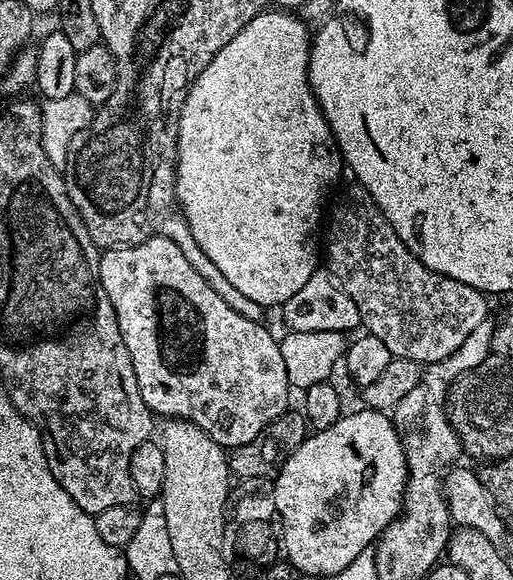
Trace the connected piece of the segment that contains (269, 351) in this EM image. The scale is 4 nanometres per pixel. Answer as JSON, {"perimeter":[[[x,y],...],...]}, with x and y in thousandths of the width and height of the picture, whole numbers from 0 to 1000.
{"perimeter":[[[302,403],[271,421],[205,429],[191,443],[191,484],[203,493],[203,507],[211,507],[211,521],[218,521],[218,534],[226,541],[226,555],[242,583],[242,597],[250,597],[250,617],[257,617],[257,638],[265,638],[265,666],[273,666],[273,686],[281,686],[302,719],[374,728],[390,734],[390,741],[398,741],[398,748],[411,752],[431,772],[454,776],[476,769],[476,762],[491,762],[491,755],[499,755],[499,748],[507,748],[515,734],[522,734],[538,719],[559,709],[563,697],[558,695],[565,690],[569,671],[561,659],[561,638],[554,638],[554,610],[546,610],[544,581],[534,581],[517,566],[517,557],[485,552],[474,541],[452,534],[452,529],[405,493],[388,467],[359,445],[339,417],[314,403]]]}

